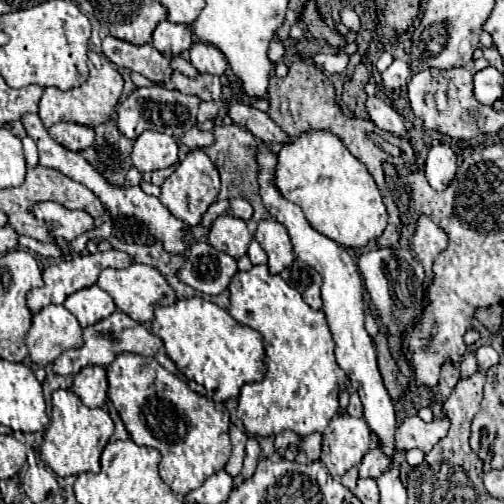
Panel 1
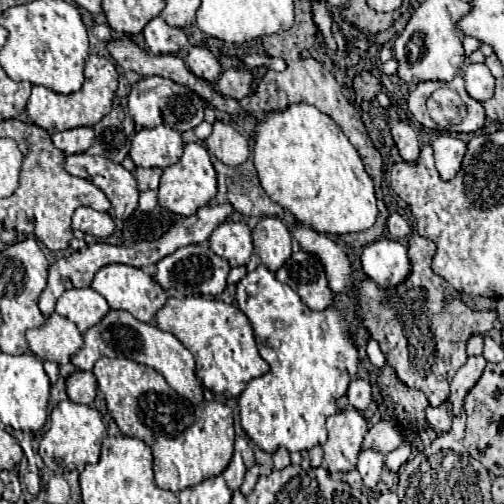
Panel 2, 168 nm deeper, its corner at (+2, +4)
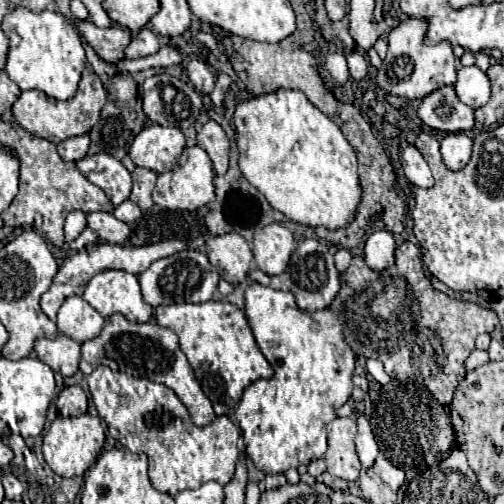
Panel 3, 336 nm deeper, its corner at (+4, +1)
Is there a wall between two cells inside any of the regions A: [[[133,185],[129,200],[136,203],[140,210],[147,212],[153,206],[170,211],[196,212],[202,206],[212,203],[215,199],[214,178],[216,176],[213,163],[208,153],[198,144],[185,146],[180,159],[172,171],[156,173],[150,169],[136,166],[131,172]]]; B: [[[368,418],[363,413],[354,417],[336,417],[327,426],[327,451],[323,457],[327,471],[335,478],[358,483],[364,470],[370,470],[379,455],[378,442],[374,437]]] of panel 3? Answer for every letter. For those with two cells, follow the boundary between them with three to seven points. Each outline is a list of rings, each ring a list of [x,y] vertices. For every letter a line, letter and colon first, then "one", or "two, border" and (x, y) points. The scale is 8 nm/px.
A: two, border (159, 173), (151, 192), (152, 201), (155, 205)
B: two, border (354, 417), (356, 425), (354, 446), (360, 464), (364, 469)

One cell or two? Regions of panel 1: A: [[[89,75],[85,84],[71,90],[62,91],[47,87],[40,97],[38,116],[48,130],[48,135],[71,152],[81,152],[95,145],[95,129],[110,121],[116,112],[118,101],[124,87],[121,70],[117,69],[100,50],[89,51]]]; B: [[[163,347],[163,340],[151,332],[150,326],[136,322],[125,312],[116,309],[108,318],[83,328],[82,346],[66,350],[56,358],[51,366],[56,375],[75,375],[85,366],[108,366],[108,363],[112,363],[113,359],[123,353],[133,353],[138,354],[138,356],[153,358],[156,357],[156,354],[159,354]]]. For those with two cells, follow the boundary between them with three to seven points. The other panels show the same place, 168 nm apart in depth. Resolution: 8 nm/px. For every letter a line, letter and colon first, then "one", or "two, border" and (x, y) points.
A: two, border (47, 128), (60, 121), (82, 123), (95, 128)
B: one

